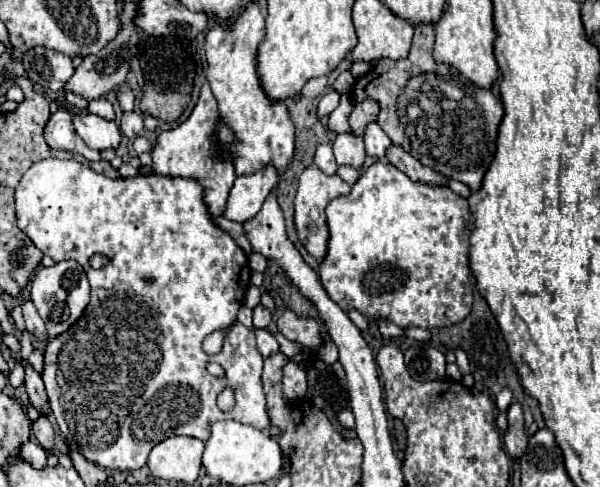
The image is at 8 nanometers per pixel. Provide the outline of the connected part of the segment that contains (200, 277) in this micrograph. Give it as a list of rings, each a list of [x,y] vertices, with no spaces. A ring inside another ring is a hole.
[[[48,158],[48,160],[42,160],[38,164],[34,164],[20,180],[18,188],[16,188],[16,218],[18,218],[18,228],[46,254],[50,256],[54,262],[60,262],[60,260],[78,260],[86,274],[88,274],[88,280],[90,280],[90,286],[92,286],[92,298],[90,298],[90,304],[86,306],[82,318],[62,336],[56,336],[56,338],[50,338],[48,344],[46,344],[46,352],[44,352],[44,374],[42,374],[42,380],[46,384],[46,392],[48,392],[48,402],[50,402],[50,408],[52,408],[52,416],[56,418],[58,422],[58,428],[60,432],[64,434],[66,442],[80,450],[80,454],[102,466],[102,468],[108,468],[108,470],[138,470],[146,464],[148,460],[148,454],[150,450],[162,442],[164,438],[170,438],[170,436],[194,436],[198,440],[208,440],[210,436],[210,428],[214,422],[218,420],[238,420],[242,424],[250,424],[258,430],[266,430],[270,426],[270,418],[266,414],[266,394],[264,394],[264,388],[262,388],[262,356],[256,348],[256,336],[254,336],[254,330],[252,328],[246,328],[242,324],[238,324],[236,320],[236,314],[242,306],[242,298],[244,298],[244,292],[248,288],[248,280],[250,280],[250,266],[248,266],[248,258],[244,256],[242,248],[224,232],[220,230],[204,200],[202,200],[202,188],[190,180],[190,178],[172,178],[172,176],[160,176],[160,174],[150,174],[150,176],[134,176],[134,178],[116,178],[116,180],[110,180],[102,174],[96,174],[86,162],[78,162],[78,160],[58,160],[58,158]],[[92,254],[106,254],[110,256],[110,262],[102,268],[102,270],[94,270],[90,264],[88,264],[88,258]],[[226,326],[232,326],[230,332],[226,334],[226,340],[224,340],[224,346],[220,350],[220,354],[216,356],[208,356],[204,350],[202,350],[202,340],[214,332],[214,330],[220,330],[220,328],[226,328]],[[210,362],[218,362],[224,370],[226,370],[226,378],[214,378],[212,374],[208,374],[206,366]],[[224,388],[232,388],[234,390],[234,408],[230,412],[222,412],[216,408],[216,396],[224,390]]]

